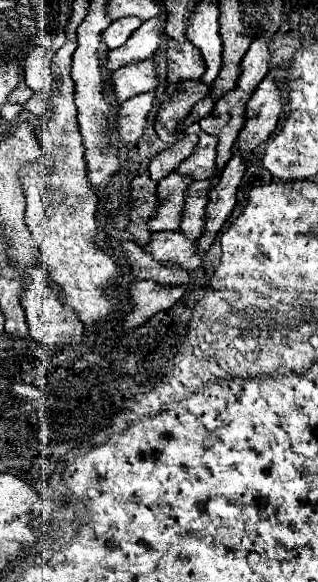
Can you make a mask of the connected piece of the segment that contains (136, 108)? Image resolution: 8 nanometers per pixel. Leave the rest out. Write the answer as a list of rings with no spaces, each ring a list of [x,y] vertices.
[[[142,92],[138,96],[132,96],[130,100],[122,102],[116,120],[118,120],[118,132],[122,142],[136,142],[142,138],[144,128],[148,124],[148,114],[156,102],[156,92]]]

